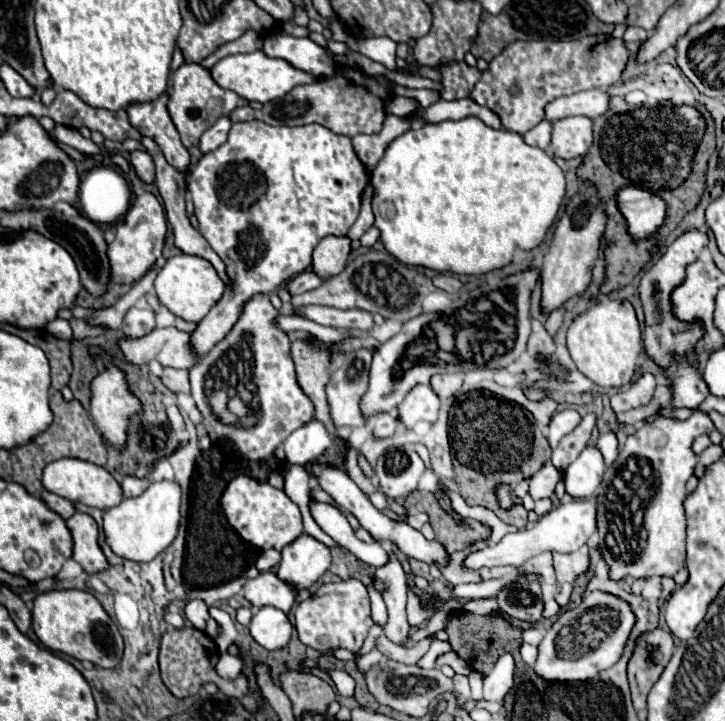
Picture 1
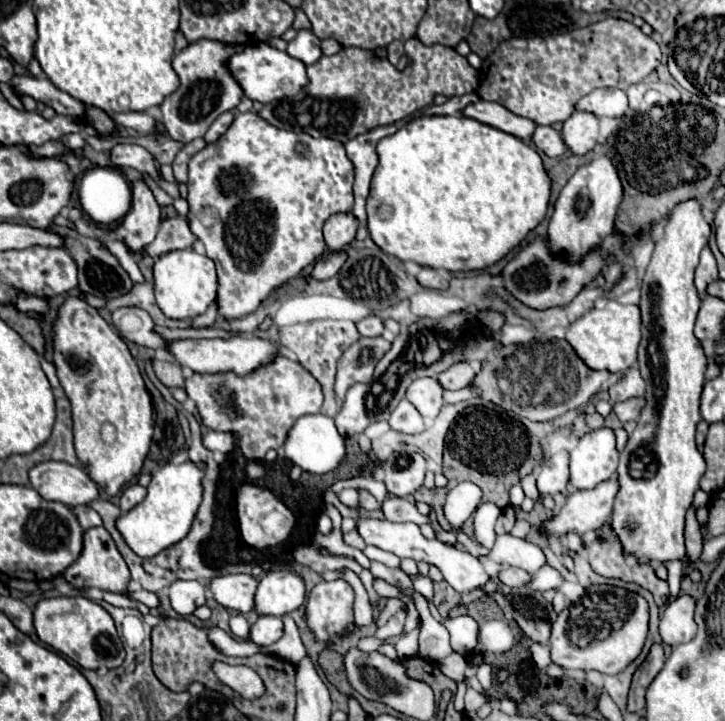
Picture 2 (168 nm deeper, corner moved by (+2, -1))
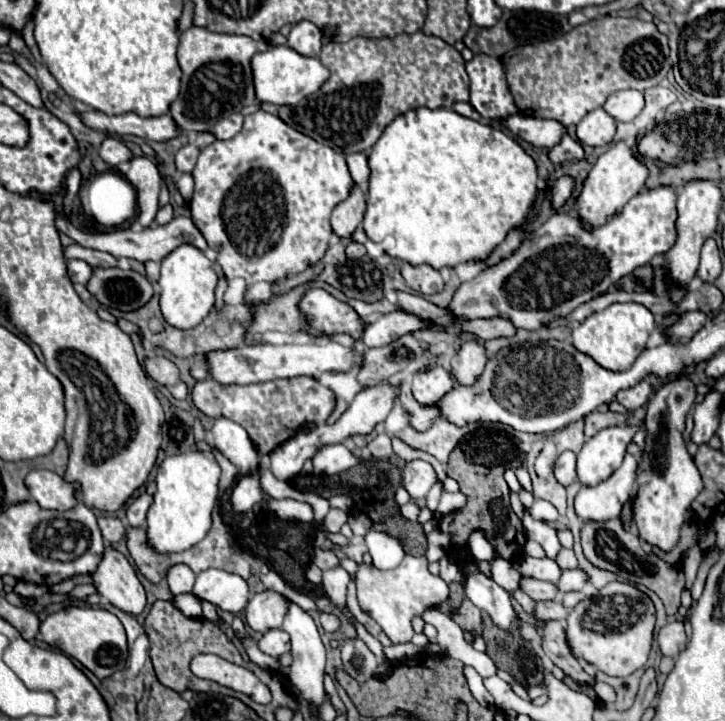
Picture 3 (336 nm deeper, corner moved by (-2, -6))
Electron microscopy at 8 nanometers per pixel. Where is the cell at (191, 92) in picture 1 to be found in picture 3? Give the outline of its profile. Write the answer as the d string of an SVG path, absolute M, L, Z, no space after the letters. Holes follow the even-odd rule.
M189 28L179 38L177 60L183 70L181 94L171 104L171 116L183 132L211 132L213 126L227 114L241 112L245 106L255 102L253 78L251 78L251 56L265 52L267 42L257 42L249 36L213 34L205 28Z

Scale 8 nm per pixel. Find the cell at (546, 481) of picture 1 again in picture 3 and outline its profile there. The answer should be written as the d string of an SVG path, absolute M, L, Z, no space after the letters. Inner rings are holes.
M563 452L557 462L555 462L555 478L561 486L569 486L575 482L575 454L573 452Z

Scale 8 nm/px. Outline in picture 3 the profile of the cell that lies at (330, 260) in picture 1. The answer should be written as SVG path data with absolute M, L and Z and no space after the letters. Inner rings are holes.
M355 186L353 194L345 202L337 204L331 214L333 234L339 236L341 240L349 240L355 228L363 222L363 216L365 216L365 192L359 186Z

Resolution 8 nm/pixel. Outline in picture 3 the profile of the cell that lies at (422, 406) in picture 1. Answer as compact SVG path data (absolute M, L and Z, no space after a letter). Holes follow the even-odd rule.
M441 366L429 372L417 372L413 376L413 396L423 406L435 406L453 388L455 382L451 374Z

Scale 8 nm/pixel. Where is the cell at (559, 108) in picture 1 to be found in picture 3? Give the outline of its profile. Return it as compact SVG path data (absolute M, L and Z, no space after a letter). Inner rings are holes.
M619 90L607 98L607 102L603 104L603 110L615 122L629 122L643 110L643 104L645 100L639 90Z

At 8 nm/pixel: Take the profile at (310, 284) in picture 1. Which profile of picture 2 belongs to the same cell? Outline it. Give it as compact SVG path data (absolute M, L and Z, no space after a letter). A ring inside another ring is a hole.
M345 249L335 251L335 253L329 253L329 255L323 255L323 257L315 263L311 275L313 275L315 279L329 279L329 277L333 277L333 275L341 269L341 265L345 263L345 259L347 259L347 251L345 251Z

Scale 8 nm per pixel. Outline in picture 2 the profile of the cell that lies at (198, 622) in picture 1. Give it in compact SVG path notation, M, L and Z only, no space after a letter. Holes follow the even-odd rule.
M175 579L169 585L169 599L179 615L191 615L195 607L205 605L205 587L199 581Z

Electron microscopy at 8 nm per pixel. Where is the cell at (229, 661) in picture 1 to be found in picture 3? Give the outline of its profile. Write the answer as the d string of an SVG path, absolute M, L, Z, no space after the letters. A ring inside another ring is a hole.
M215 654L195 656L191 662L191 672L199 678L207 678L207 680L213 680L221 686L227 686L235 692L243 692L259 704L271 702L269 688L251 670L237 666L237 664L231 664Z

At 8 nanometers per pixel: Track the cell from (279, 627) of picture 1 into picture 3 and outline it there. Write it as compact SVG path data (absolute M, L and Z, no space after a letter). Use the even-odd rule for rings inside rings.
M281 628L267 630L259 640L259 648L269 656L281 656L283 652L289 652L289 648L291 648L289 634Z

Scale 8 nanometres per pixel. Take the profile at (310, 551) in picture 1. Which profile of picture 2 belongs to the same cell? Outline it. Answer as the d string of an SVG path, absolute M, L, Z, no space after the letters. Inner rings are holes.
M267 571L255 593L255 613L257 615L289 615L305 601L305 583L299 575L291 571Z

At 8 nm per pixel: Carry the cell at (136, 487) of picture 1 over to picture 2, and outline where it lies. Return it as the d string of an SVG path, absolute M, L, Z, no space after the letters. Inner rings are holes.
M129 485L127 489L123 489L121 505L119 505L121 511L127 513L129 509L133 509L137 503L141 503L145 499L145 493L147 493L147 489L141 487L141 485Z

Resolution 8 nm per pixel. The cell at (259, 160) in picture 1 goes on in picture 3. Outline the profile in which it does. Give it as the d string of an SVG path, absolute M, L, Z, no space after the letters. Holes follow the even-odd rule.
M263 110L245 116L241 132L233 138L215 140L207 146L199 154L191 176L195 178L195 192L189 204L193 224L215 252L215 260L225 278L243 278L247 288L255 282L275 284L283 276L289 276L289 272L299 274L319 262L331 240L329 216L353 190L353 178L343 154L293 130Z

